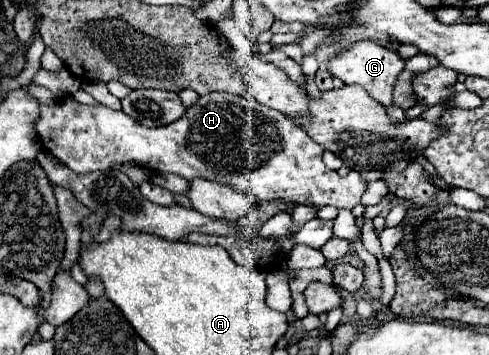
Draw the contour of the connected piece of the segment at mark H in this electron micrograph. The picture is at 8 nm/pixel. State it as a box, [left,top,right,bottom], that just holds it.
[34,93,366,209]

